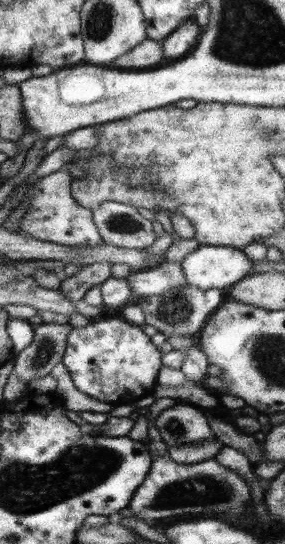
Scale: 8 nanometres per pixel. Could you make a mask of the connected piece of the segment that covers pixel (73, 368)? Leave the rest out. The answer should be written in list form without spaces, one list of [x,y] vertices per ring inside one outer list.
[[[108,317],[85,327],[72,327],[62,363],[77,390],[113,406],[147,402],[162,363],[162,353],[139,325]]]

